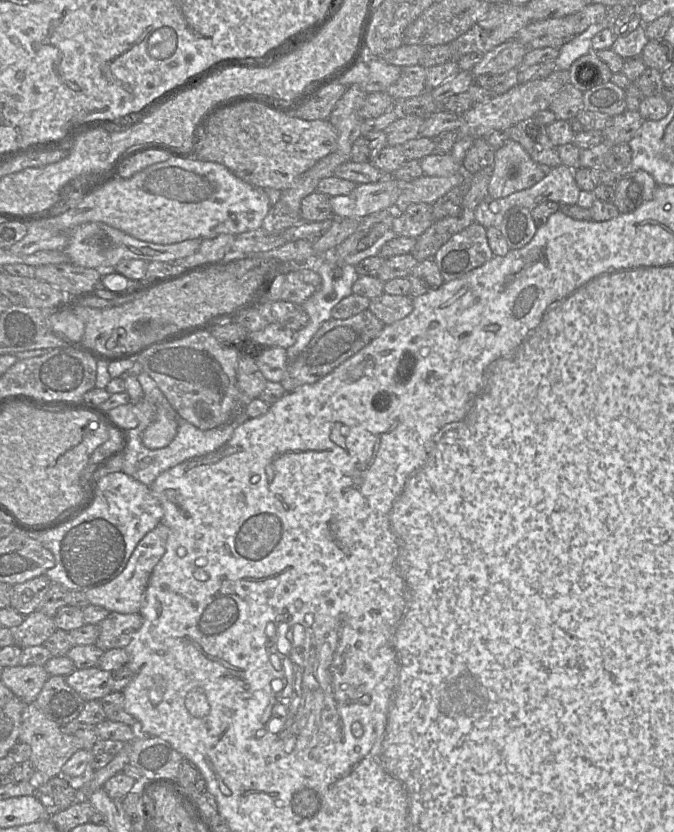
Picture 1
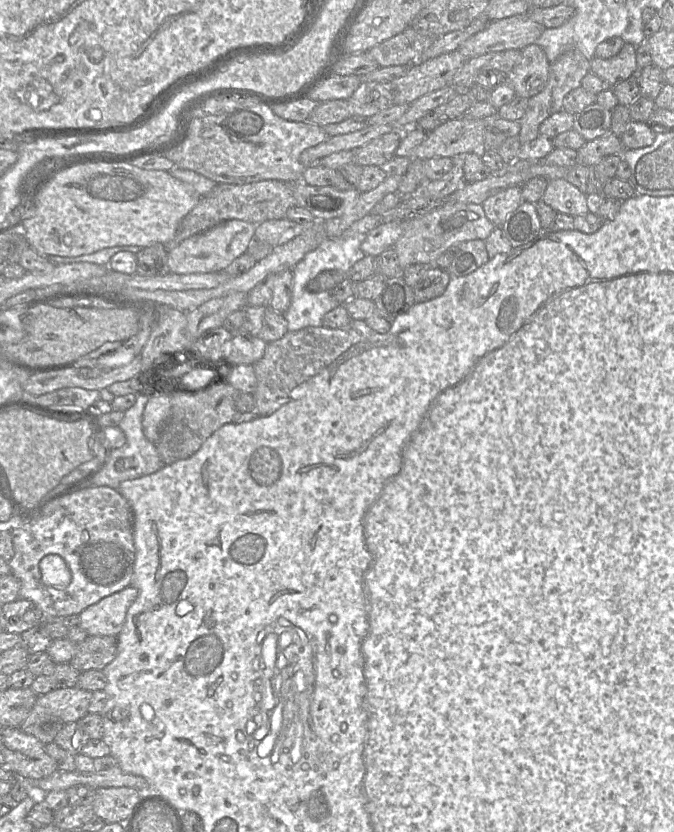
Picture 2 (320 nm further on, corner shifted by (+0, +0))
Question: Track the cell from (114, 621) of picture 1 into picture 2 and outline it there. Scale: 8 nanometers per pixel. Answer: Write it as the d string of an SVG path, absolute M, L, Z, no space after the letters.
M90 636L76 645L69 663L81 673L86 670L103 670L116 656L117 636Z

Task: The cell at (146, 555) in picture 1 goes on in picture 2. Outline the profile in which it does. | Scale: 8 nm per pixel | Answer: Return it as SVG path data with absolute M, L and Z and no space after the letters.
M133 585L104 597L99 602L90 605L79 614L79 626L90 636L117 636L125 623L128 609L135 602L137 597L138 589Z

